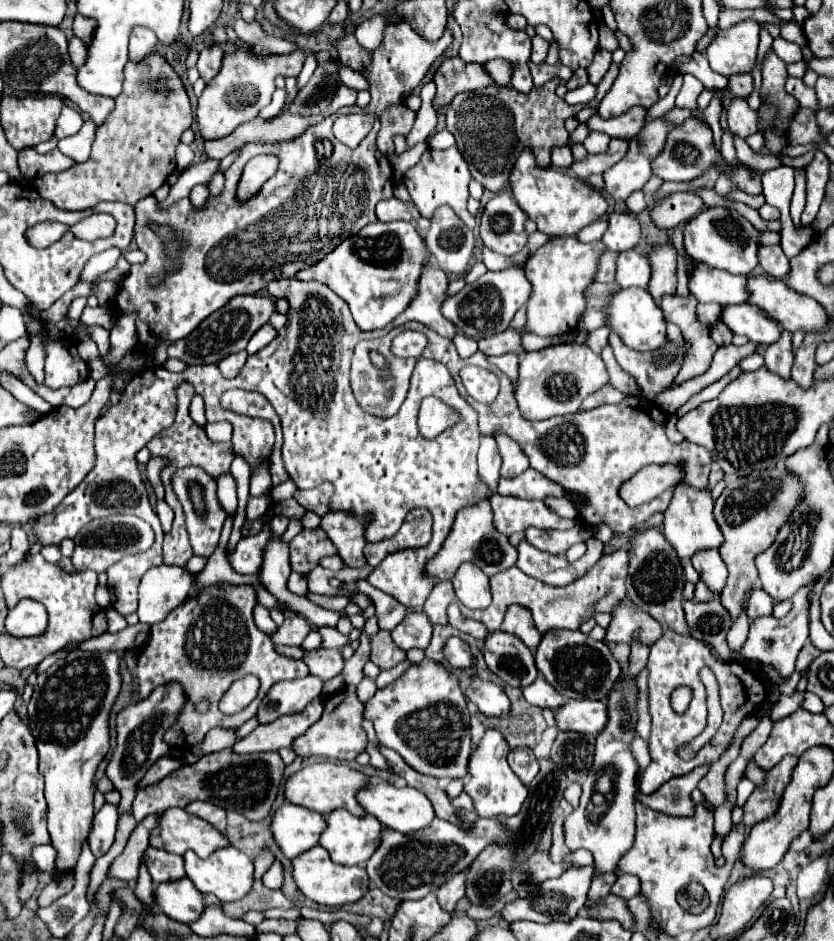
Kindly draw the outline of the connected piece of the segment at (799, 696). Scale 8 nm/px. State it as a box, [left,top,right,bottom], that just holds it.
[772,691,804,721]

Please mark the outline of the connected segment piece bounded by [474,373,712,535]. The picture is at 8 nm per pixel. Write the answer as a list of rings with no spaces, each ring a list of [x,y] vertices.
[[[498,373],[498,377],[502,381],[502,387],[492,407],[486,407],[482,403],[476,403],[474,407],[478,413],[480,435],[496,437],[504,433],[508,437],[514,437],[514,441],[530,459],[532,469],[540,471],[542,475],[560,483],[572,493],[586,495],[584,503],[576,503],[576,509],[584,523],[606,523],[614,533],[624,535],[634,525],[648,521],[654,513],[666,511],[672,489],[664,491],[648,505],[640,505],[636,509],[630,509],[618,497],[618,487],[636,471],[652,463],[680,465],[684,469],[682,481],[698,489],[704,489],[708,485],[708,473],[712,465],[710,453],[690,441],[682,441],[680,445],[670,443],[664,433],[666,415],[662,409],[658,409],[656,403],[644,397],[626,397],[622,403],[616,405],[600,405],[590,411],[576,411],[572,415],[550,417],[544,421],[526,421],[516,407],[512,381],[508,381],[504,373]]]

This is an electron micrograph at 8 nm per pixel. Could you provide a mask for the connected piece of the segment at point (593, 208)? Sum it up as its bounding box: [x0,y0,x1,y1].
[508,149,608,235]

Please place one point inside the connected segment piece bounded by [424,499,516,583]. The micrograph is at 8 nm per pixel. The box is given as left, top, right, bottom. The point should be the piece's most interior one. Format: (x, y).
(474, 538)

